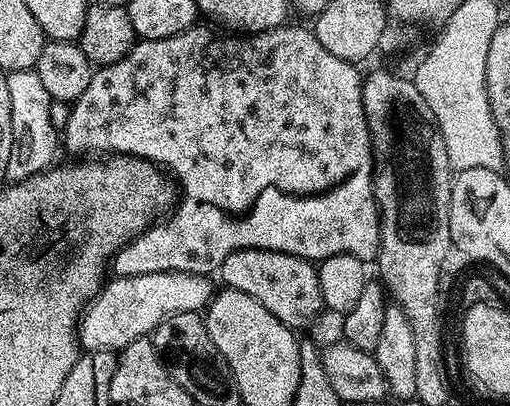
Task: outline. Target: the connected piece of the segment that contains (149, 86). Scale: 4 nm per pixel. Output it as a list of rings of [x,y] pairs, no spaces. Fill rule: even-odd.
[[[286,24],[262,34],[229,36],[212,34],[209,30],[194,28],[170,38],[150,42],[138,41],[123,58],[110,66],[98,66],[91,80],[77,101],[72,103],[69,119],[63,127],[63,146],[73,154],[132,154],[134,158],[148,158],[177,173],[176,185],[179,197],[168,215],[175,222],[175,230],[181,234],[152,234],[149,229],[125,243],[111,258],[114,275],[126,278],[132,274],[151,272],[187,272],[209,276],[220,271],[223,260],[236,250],[278,250],[300,258],[320,260],[336,254],[350,254],[362,260],[373,260],[377,256],[377,244],[381,239],[377,201],[373,199],[373,150],[369,145],[369,129],[363,112],[361,83],[363,74],[354,63],[331,56],[323,44],[314,36],[312,29]]]

